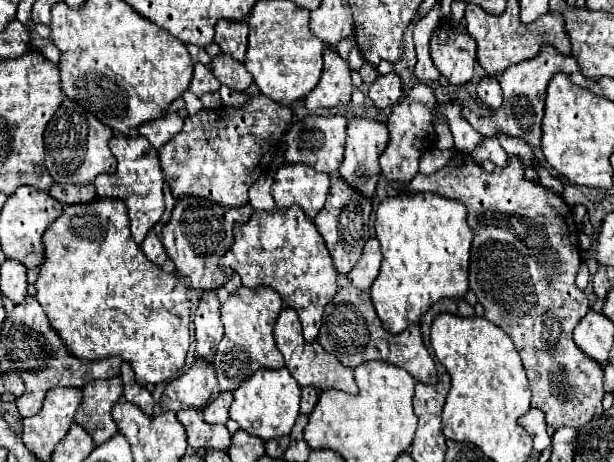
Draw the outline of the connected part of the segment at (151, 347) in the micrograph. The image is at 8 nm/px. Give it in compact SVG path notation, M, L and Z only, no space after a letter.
M97 199L87 205L71 205L45 231L45 263L41 265L37 301L41 303L51 329L59 333L73 357L97 361L119 355L135 371L139 385L159 385L173 381L185 365L189 351L189 301L187 287L181 277L163 273L151 263L141 247L131 239L129 217L125 205L113 199Z

